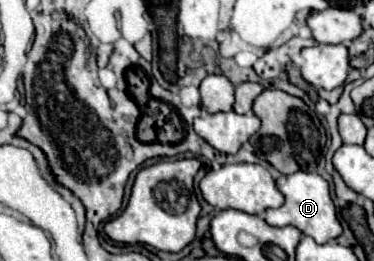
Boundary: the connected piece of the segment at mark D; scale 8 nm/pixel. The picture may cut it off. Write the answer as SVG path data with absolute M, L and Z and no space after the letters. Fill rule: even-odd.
M297 171L293 175L281 177L277 181L277 189L283 193L285 203L279 209L267 209L265 211L263 219L267 221L267 225L271 225L271 227L293 225L301 233L313 237L317 243L329 243L343 233L343 227L337 219L337 211L335 211L335 205L333 205L333 199L331 199L329 183L321 175Z

